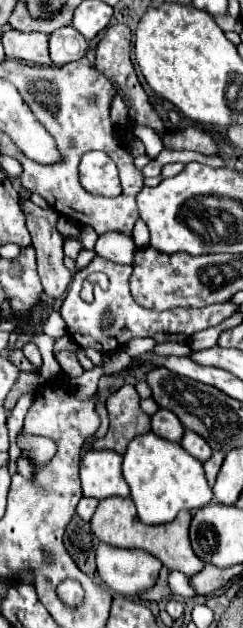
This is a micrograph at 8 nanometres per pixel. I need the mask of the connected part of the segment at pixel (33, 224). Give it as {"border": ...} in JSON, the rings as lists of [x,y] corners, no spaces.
{"border":[[[20,196],[20,202],[22,202],[22,212],[26,214],[26,226],[32,234],[32,248],[36,250],[36,256],[38,256],[38,274],[40,274],[40,280],[44,286],[44,294],[56,300],[66,292],[70,278],[72,278],[72,272],[62,262],[62,258],[64,258],[64,252],[62,252],[64,236],[56,230],[56,222],[58,222],[60,214],[56,214],[52,208],[44,210],[44,208],[36,206],[30,198],[24,198],[24,196]]]}

